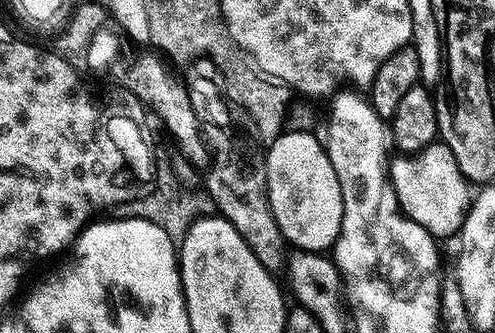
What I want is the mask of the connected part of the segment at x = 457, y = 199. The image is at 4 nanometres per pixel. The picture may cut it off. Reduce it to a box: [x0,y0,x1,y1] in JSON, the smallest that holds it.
[389,142,474,238]

